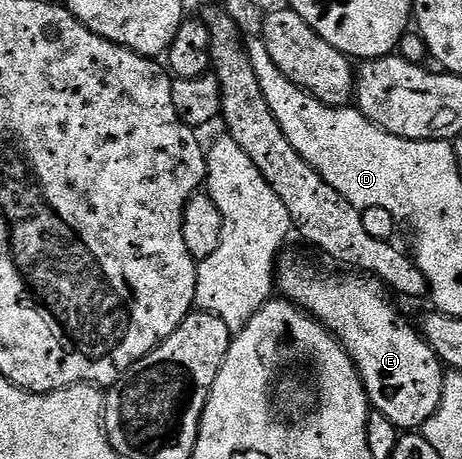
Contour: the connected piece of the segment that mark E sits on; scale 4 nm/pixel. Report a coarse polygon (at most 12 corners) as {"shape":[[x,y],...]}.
{"shape":[[278,267],[400,432],[441,404],[445,367],[382,282]]}

